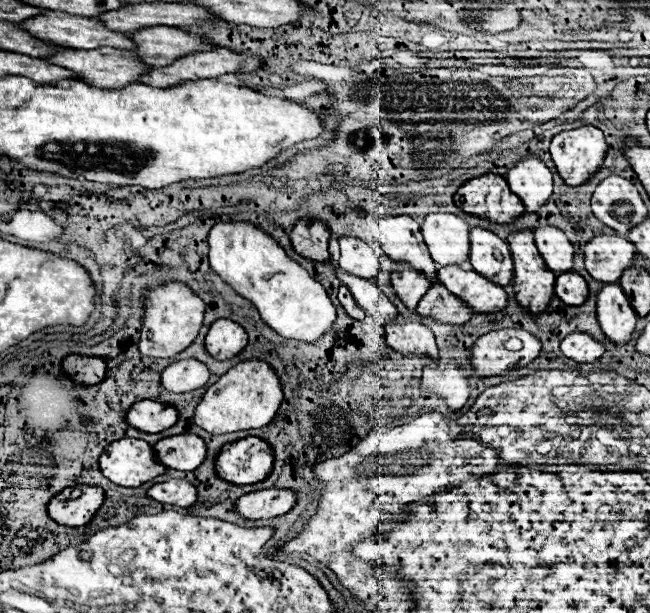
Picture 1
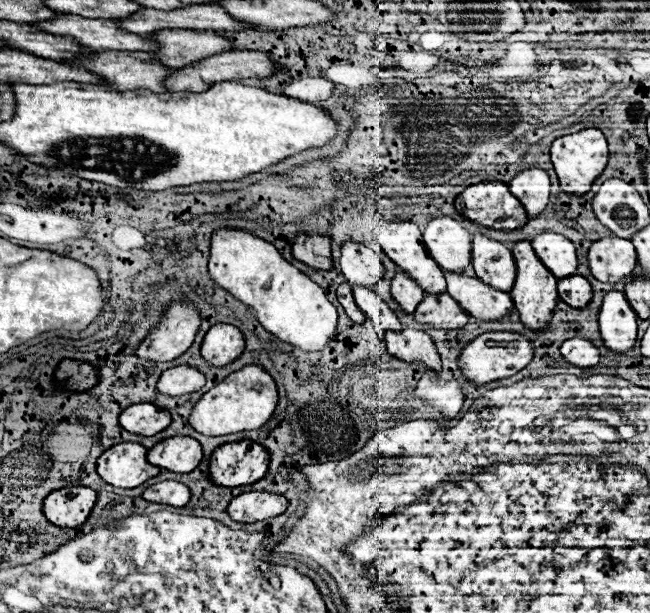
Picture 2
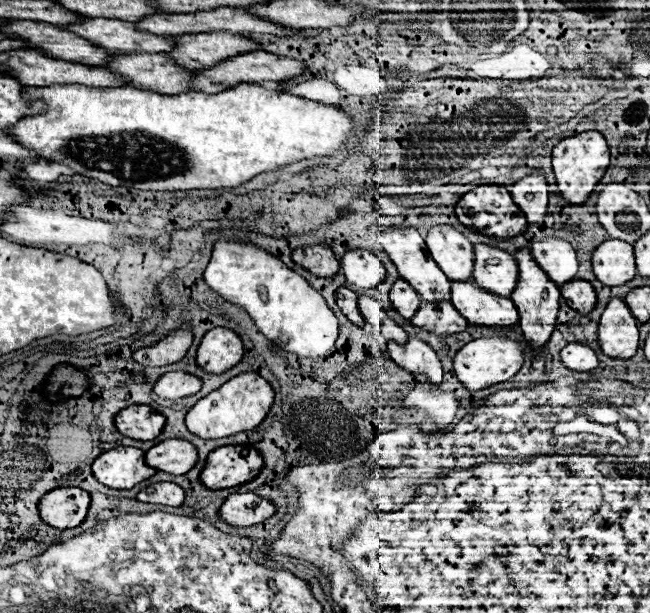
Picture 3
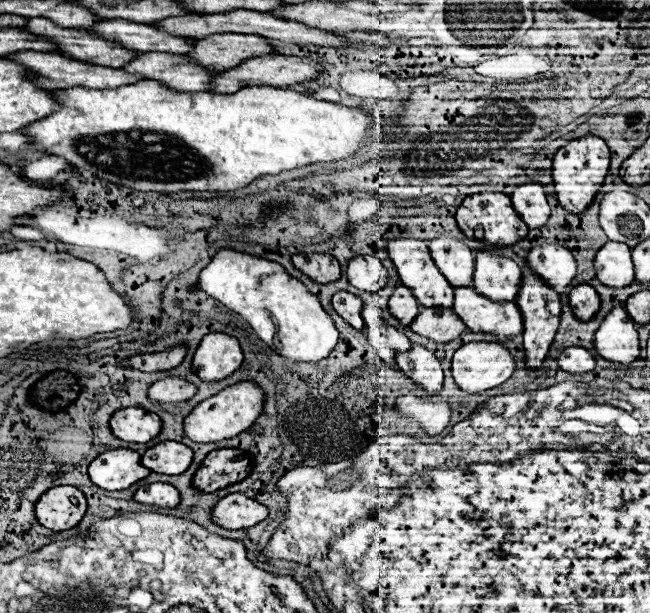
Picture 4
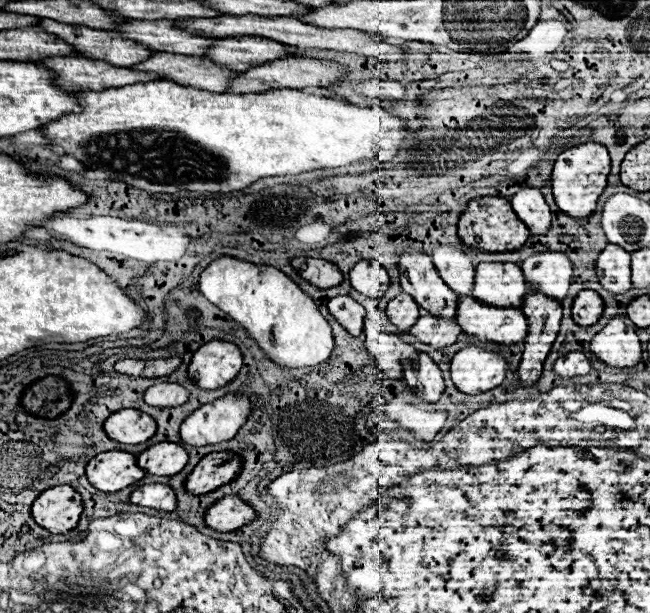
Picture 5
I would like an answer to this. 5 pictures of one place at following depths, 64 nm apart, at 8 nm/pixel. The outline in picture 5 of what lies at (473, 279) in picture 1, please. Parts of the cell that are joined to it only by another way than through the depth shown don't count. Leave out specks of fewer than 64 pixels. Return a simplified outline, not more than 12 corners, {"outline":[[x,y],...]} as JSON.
{"outline":[[458,296],[456,322],[468,336],[516,344],[528,334],[518,308]]}

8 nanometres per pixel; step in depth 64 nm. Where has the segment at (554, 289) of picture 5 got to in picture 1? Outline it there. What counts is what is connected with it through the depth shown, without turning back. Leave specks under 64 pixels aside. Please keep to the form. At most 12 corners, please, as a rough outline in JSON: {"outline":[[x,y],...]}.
{"outline":[[540,226],[534,240],[548,268],[572,270],[574,248],[560,228]]}

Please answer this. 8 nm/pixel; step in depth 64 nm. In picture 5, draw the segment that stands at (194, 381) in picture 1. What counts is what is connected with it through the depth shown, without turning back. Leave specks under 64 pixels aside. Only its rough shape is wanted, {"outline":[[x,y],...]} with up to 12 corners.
{"outline":[[162,382],[144,394],[146,404],[174,408],[188,400],[182,384]]}

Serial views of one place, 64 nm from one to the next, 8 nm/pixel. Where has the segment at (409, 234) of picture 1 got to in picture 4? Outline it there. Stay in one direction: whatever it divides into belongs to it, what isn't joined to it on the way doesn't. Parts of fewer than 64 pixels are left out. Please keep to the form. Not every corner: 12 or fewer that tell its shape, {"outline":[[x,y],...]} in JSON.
{"outline":[[424,240],[386,248],[400,282],[426,308],[452,308],[454,288]]}

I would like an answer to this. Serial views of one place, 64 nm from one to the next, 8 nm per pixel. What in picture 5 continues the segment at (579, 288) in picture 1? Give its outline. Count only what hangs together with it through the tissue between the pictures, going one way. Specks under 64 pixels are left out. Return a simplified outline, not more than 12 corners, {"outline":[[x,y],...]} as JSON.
{"outline":[[580,290],[572,318],[580,326],[596,324],[604,302],[594,290]]}

